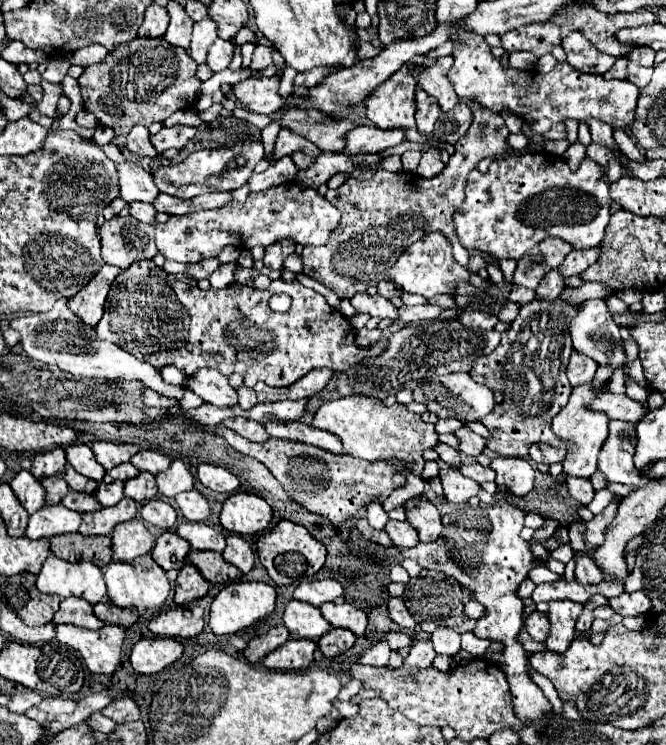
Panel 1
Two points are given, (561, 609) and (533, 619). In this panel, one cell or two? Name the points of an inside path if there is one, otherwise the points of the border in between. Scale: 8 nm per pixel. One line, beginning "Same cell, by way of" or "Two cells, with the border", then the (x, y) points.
Two cells, with the border (544, 643), (545, 639), (548, 638), (550, 631), (550, 621), (548, 620), (546, 614)

